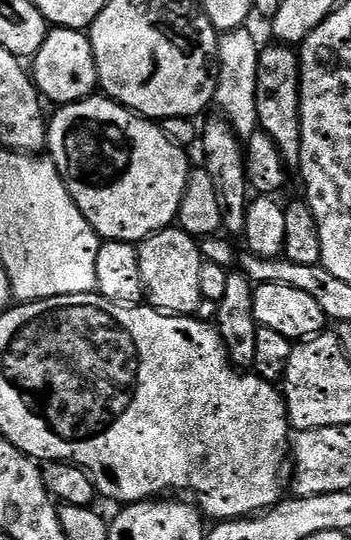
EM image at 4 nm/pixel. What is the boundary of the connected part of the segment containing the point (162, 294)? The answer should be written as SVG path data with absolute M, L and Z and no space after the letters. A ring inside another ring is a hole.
M181 229L155 231L137 244L140 277L144 277L145 302L157 311L194 317L204 307L200 293L200 269L204 262L202 248L195 236Z

